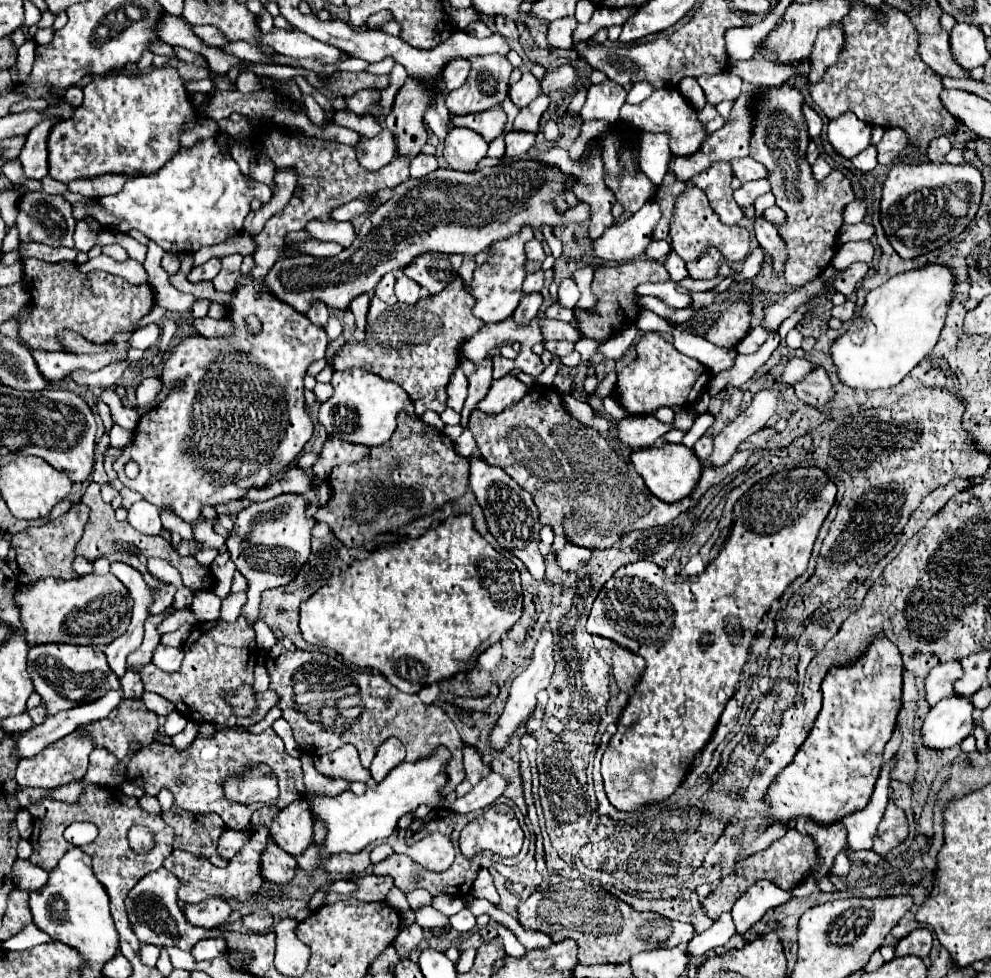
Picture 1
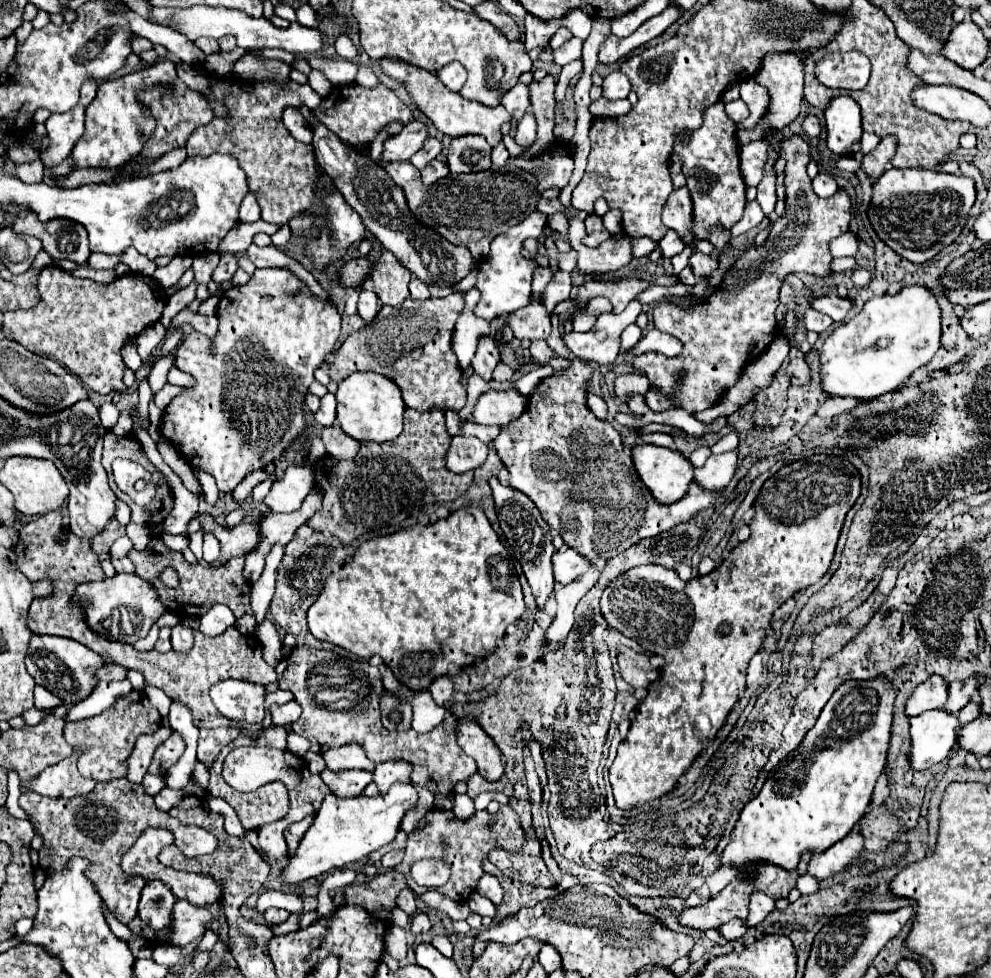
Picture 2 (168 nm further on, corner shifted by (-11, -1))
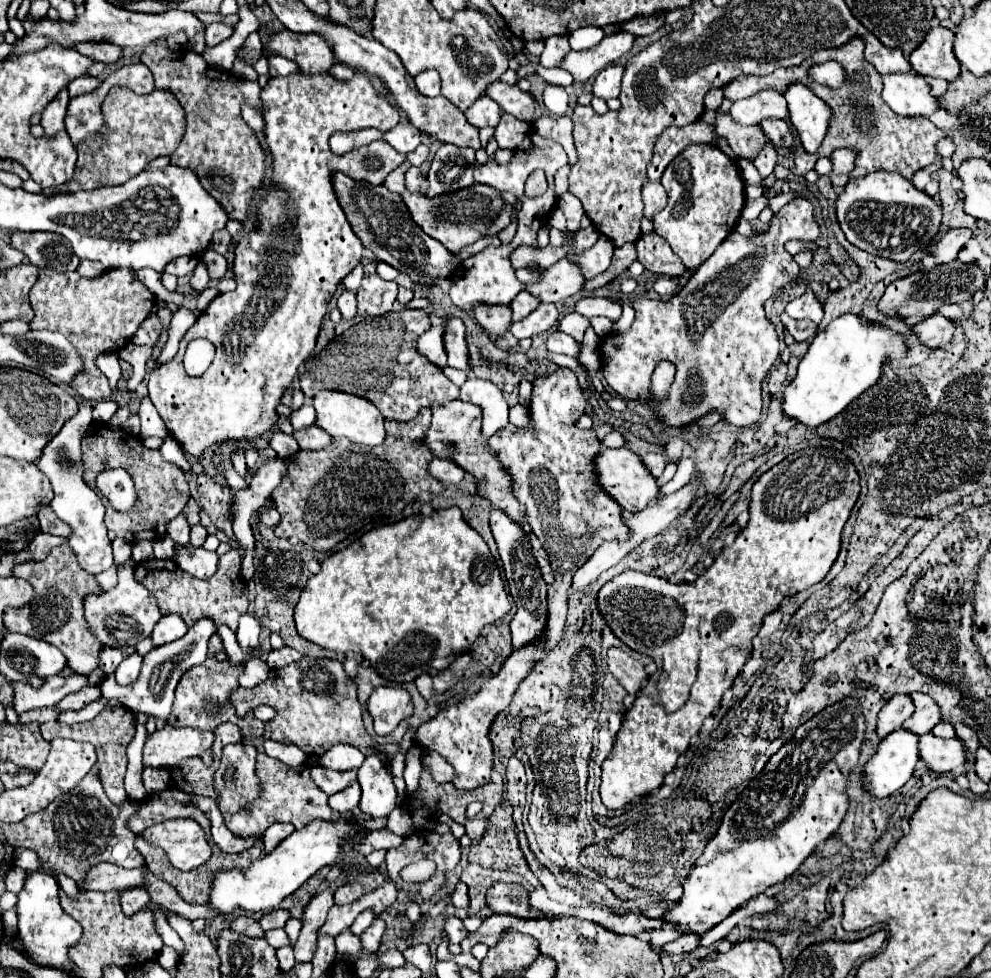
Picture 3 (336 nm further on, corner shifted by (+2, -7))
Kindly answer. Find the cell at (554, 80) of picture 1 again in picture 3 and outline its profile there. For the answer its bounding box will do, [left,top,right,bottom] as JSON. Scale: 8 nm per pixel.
[486,81,536,123]

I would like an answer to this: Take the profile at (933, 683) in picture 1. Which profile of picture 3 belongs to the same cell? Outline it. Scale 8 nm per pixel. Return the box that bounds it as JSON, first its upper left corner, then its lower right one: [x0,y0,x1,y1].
[878,693,914,737]

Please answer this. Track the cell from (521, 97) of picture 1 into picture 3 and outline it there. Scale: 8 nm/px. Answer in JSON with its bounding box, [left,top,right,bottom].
[464,95,502,129]

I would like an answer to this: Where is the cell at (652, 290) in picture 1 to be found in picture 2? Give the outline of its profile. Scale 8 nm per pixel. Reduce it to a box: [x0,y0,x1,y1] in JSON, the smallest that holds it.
[563,299,641,365]

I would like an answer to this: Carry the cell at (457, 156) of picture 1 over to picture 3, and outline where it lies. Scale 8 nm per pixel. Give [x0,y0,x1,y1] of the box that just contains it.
[428,145,476,197]

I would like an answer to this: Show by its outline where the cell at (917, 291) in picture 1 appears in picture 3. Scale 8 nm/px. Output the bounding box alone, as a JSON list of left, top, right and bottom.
[784,313,910,427]

